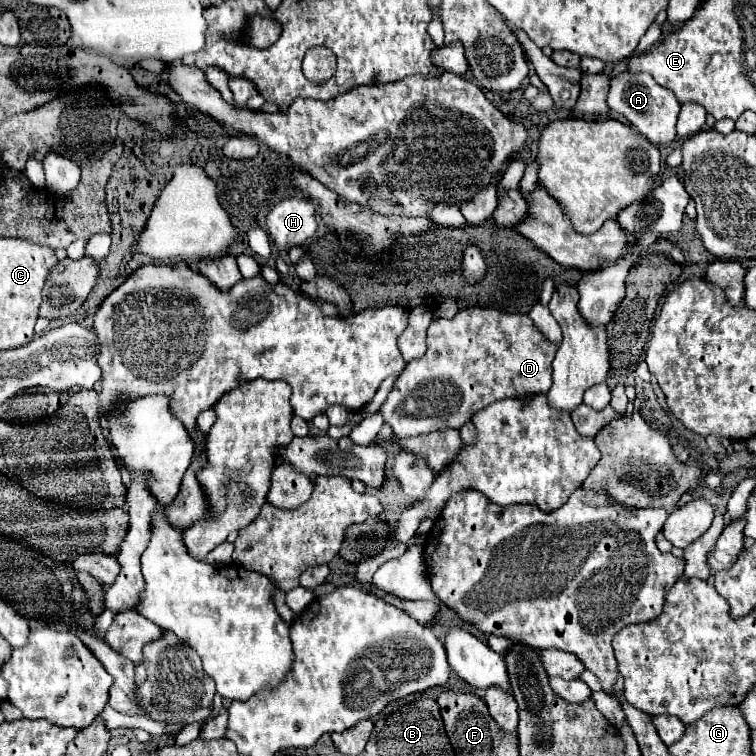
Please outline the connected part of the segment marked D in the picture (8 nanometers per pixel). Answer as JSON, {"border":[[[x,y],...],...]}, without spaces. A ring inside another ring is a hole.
{"border":[[[467,307],[453,319],[435,319],[427,331],[427,353],[405,365],[379,413],[391,425],[397,439],[425,435],[439,429],[459,429],[479,409],[493,401],[521,397],[525,393],[547,393],[551,387],[551,361],[557,347],[543,339],[527,315],[501,313],[497,309]]]}

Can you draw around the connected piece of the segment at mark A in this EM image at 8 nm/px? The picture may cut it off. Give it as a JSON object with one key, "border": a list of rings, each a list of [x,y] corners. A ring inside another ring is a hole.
{"border":[[[619,73],[611,79],[609,87],[609,97],[607,105],[611,111],[623,115],[633,129],[637,129],[641,135],[645,135],[653,145],[667,145],[673,143],[677,133],[675,133],[675,123],[681,111],[679,101],[675,99],[673,91],[667,91],[665,87],[659,87],[651,75],[647,73]]]}

